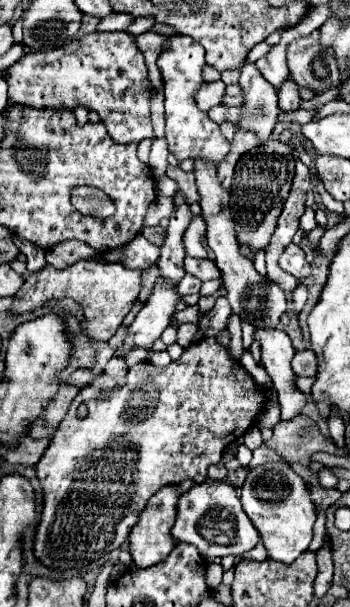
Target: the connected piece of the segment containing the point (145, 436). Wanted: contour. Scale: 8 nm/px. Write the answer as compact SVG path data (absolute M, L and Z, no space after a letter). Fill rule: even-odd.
M214 338L192 344L166 368L150 364L130 368L124 386L116 386L108 374L96 376L96 380L82 388L76 400L72 400L68 416L62 420L50 446L36 464L44 506L34 536L36 560L52 570L68 570L82 568L120 548L152 494L162 486L178 484L186 478L194 484L202 484L208 466L218 464L224 450L256 424L264 406L266 392ZM104 390L110 392L108 398L100 396ZM80 404L88 408L88 418L84 420L76 418Z

